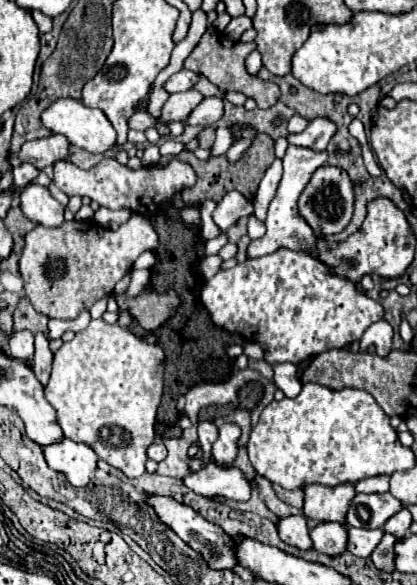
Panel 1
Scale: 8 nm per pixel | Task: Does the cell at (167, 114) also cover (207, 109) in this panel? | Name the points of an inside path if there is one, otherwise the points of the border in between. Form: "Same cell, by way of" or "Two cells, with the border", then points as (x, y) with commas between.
Two cells, with the border (183, 122), (205, 97)

